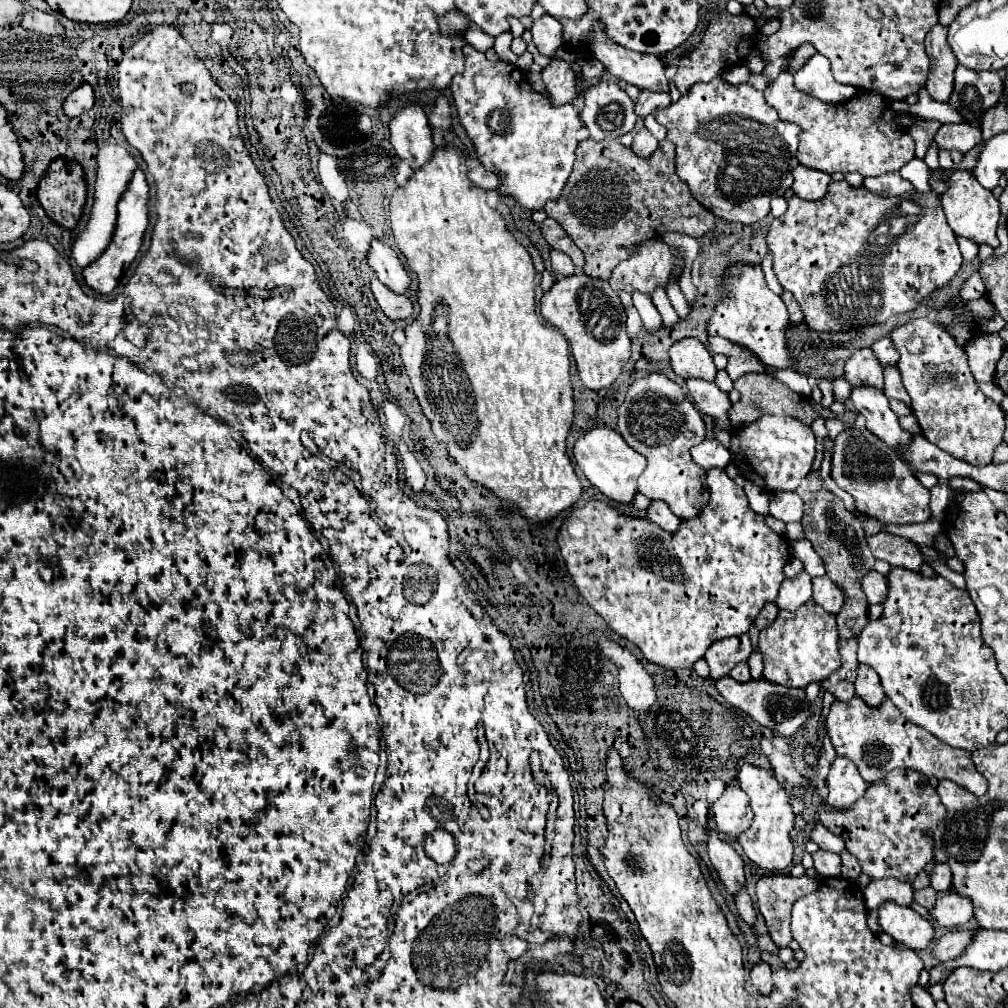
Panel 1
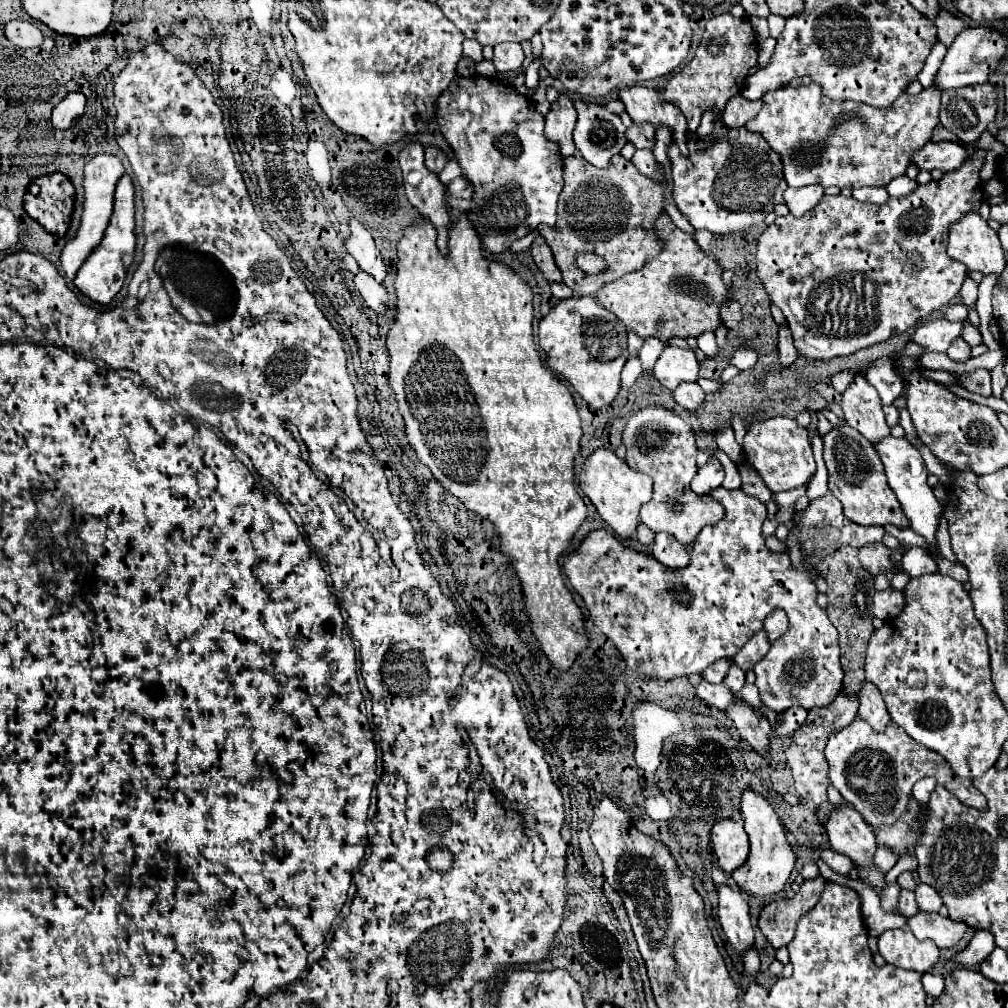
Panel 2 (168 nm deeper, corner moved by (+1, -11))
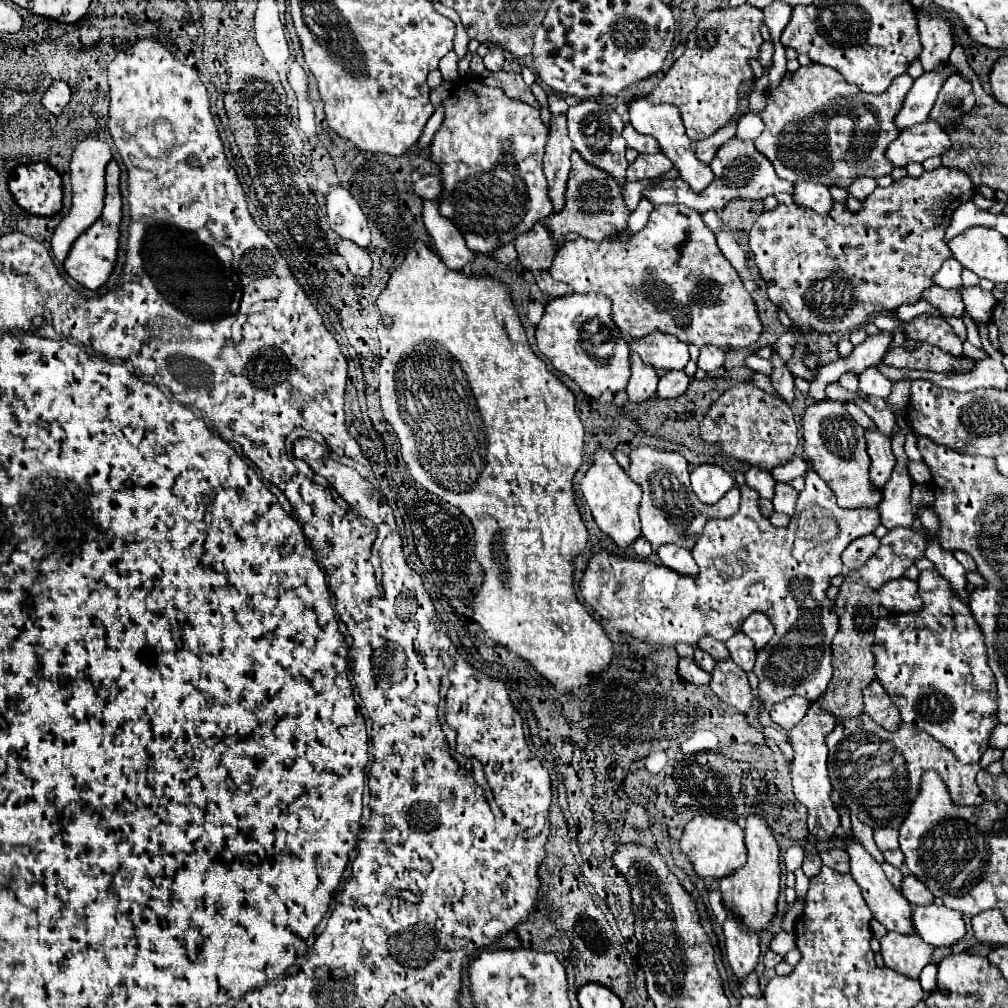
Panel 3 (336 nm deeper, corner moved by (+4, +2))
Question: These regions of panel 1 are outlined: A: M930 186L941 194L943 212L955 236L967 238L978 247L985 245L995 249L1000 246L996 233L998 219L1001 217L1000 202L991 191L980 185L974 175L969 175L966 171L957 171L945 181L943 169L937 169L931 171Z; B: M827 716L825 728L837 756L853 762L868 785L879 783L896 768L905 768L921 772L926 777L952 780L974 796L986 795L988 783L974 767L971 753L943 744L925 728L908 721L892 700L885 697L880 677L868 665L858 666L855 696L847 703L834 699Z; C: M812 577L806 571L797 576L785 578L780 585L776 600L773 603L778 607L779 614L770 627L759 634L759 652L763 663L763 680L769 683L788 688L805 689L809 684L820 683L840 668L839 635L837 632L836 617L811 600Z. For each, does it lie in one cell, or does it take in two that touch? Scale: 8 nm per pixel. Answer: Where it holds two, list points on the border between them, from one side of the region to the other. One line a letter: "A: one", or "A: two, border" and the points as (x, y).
A: one
B: two, border (855, 695), (872, 707), (877, 707), (885, 697)
C: two, border (810, 600), (808, 599), (794, 610), (779, 611)

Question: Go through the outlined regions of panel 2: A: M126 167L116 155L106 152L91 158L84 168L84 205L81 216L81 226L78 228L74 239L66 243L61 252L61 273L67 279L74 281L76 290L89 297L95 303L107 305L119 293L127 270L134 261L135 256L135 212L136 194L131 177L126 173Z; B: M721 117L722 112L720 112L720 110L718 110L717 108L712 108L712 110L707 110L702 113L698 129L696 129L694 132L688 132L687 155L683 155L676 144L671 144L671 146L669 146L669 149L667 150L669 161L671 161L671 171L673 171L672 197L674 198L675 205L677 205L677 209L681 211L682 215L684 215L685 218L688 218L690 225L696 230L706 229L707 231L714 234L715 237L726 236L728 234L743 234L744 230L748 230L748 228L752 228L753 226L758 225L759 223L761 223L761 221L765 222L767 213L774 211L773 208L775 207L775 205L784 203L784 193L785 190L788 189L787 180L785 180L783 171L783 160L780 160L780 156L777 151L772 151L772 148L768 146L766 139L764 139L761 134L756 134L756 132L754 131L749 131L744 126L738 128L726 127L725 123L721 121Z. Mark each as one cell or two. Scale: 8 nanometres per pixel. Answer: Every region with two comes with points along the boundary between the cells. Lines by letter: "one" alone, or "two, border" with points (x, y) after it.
A: two, border (125, 174), (115, 185), (113, 208), (102, 239), (82, 263), (76, 272), (74, 280)
B: one

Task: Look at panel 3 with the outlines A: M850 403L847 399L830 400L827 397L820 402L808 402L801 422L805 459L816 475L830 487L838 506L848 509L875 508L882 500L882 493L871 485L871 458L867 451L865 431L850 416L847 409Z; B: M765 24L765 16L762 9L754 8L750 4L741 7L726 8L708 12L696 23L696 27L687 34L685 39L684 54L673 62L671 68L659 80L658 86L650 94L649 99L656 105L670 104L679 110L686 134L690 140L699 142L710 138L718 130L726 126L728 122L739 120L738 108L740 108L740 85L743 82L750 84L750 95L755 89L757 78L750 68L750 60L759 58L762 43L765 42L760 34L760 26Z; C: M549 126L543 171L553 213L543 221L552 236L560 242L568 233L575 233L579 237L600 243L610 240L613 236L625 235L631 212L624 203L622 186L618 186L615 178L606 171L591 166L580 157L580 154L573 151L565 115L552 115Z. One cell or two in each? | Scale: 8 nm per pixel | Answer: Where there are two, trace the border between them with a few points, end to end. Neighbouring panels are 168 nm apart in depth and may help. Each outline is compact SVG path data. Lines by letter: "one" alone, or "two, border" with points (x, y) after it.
A: one
B: one
C: two, border (572, 150), (569, 155), (570, 169), (564, 191), (564, 205), (559, 211), (553, 213)

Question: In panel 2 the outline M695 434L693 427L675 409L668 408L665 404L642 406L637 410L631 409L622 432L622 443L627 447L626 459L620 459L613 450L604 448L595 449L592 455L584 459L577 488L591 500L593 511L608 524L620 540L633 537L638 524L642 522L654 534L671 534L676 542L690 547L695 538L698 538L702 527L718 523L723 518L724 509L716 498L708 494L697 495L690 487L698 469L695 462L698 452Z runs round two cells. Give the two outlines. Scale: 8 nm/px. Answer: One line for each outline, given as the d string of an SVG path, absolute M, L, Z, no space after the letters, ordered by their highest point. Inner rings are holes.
M665 404L631 409L622 432L628 466L649 475L652 480L653 495L648 503L641 506L640 522L645 523L654 534L671 534L676 542L688 547L698 538L702 527L718 523L724 515L724 509L716 498L708 494L697 495L690 487L698 469L695 434L693 427L675 409Z
M597 448L584 459L577 479L580 493L591 500L593 511L608 524L620 540L634 536L640 523L640 510L653 495L652 480L649 475L628 466L626 459L620 459L613 450Z

